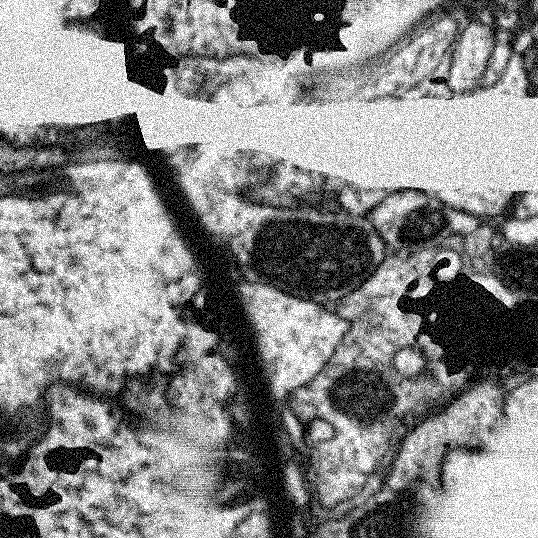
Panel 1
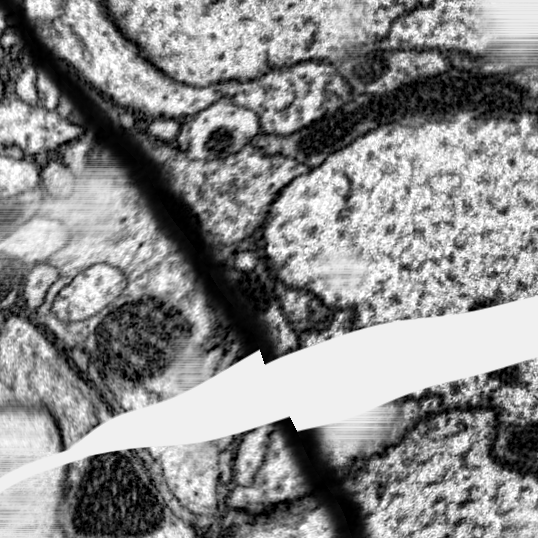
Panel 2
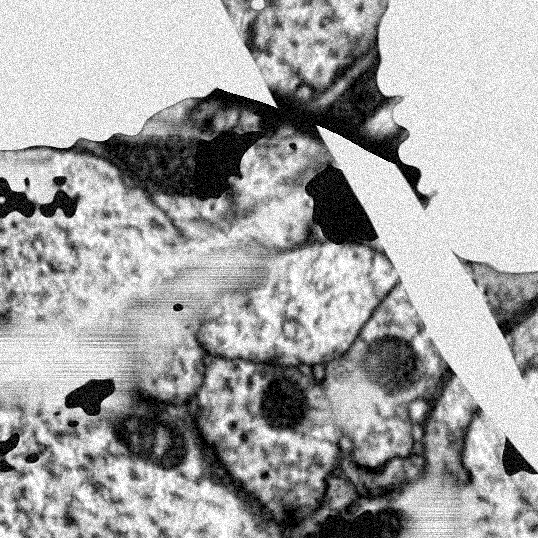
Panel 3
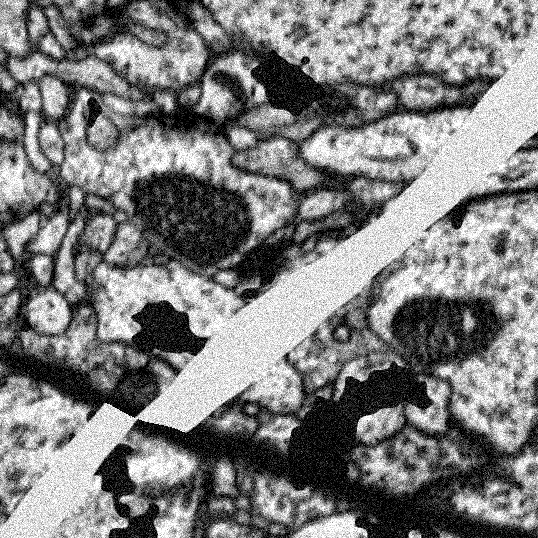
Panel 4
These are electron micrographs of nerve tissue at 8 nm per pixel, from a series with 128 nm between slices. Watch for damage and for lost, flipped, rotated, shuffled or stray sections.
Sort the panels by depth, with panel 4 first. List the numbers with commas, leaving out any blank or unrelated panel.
4, 3, 1, 2

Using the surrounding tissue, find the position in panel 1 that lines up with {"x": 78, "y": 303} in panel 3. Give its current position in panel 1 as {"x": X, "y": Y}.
{"x": 137, "y": 322}

